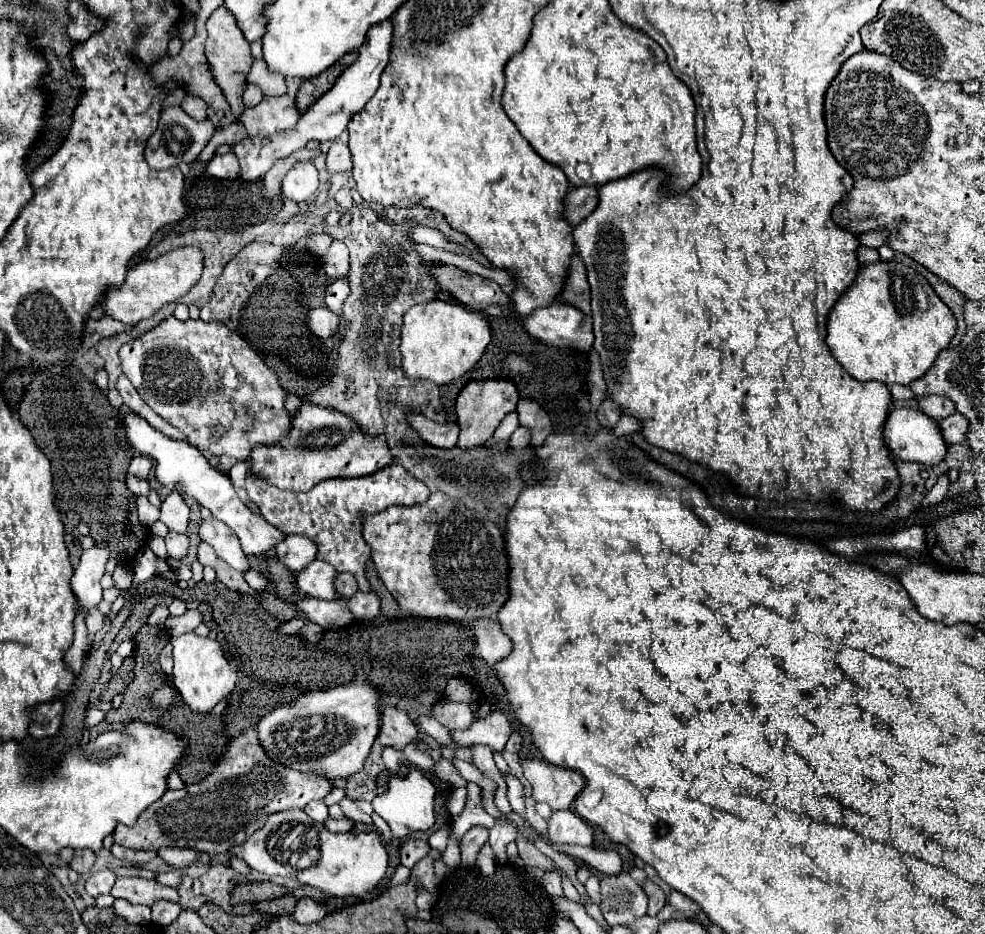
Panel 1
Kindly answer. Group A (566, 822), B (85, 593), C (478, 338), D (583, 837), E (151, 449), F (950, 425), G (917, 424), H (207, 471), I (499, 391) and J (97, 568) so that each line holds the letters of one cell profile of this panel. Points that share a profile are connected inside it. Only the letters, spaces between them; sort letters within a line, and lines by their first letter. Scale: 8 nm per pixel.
A D
B J
C
E H
F
G
I

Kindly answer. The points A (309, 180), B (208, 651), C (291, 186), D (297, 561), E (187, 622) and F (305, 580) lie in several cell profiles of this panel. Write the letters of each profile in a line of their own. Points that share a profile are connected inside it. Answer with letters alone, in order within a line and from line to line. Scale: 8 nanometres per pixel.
A C
B
D
E
F

